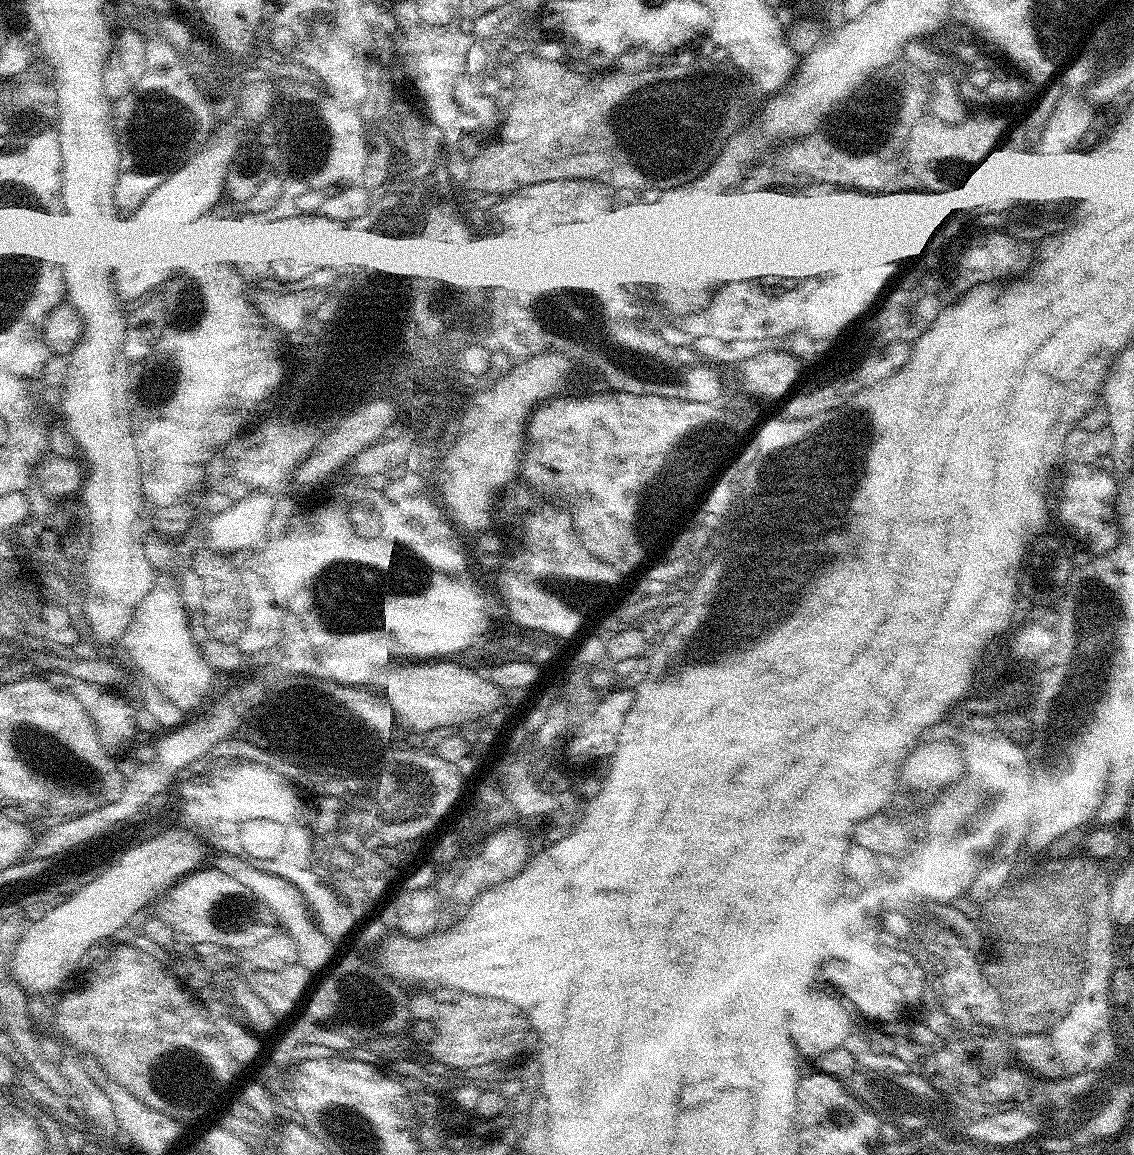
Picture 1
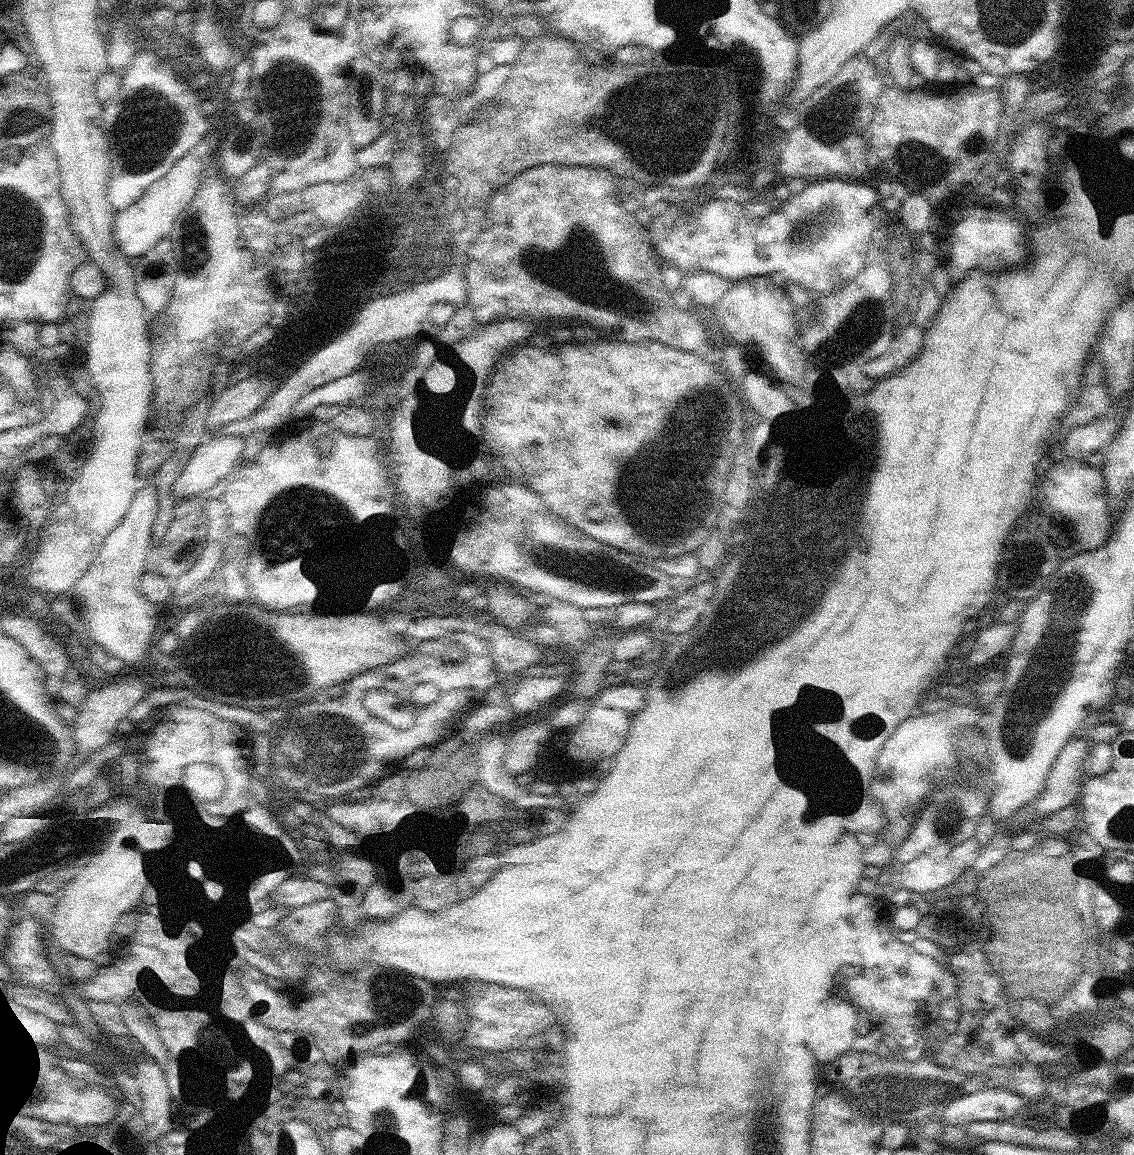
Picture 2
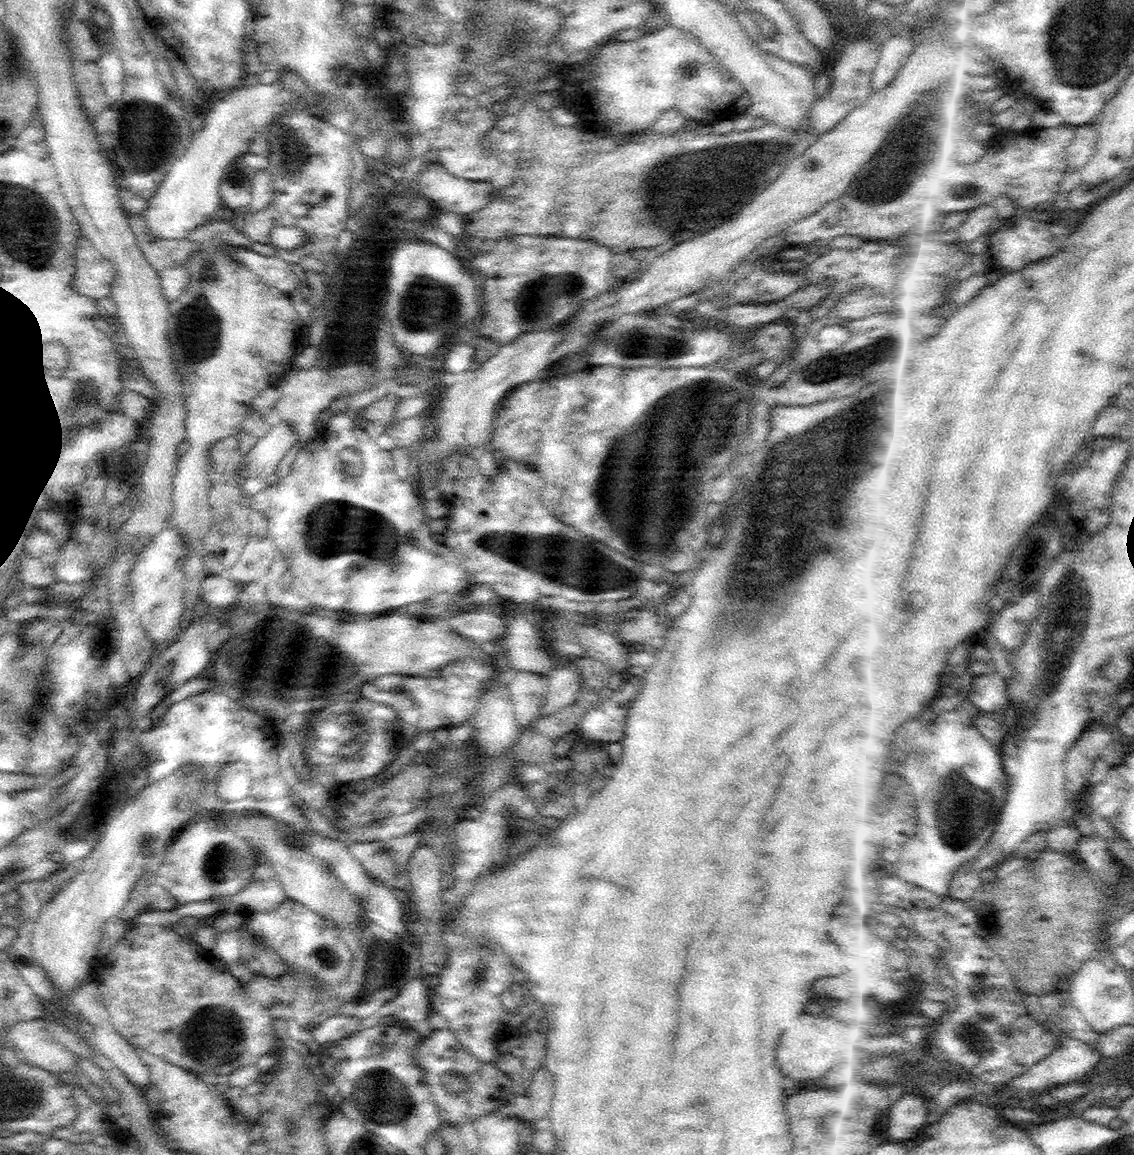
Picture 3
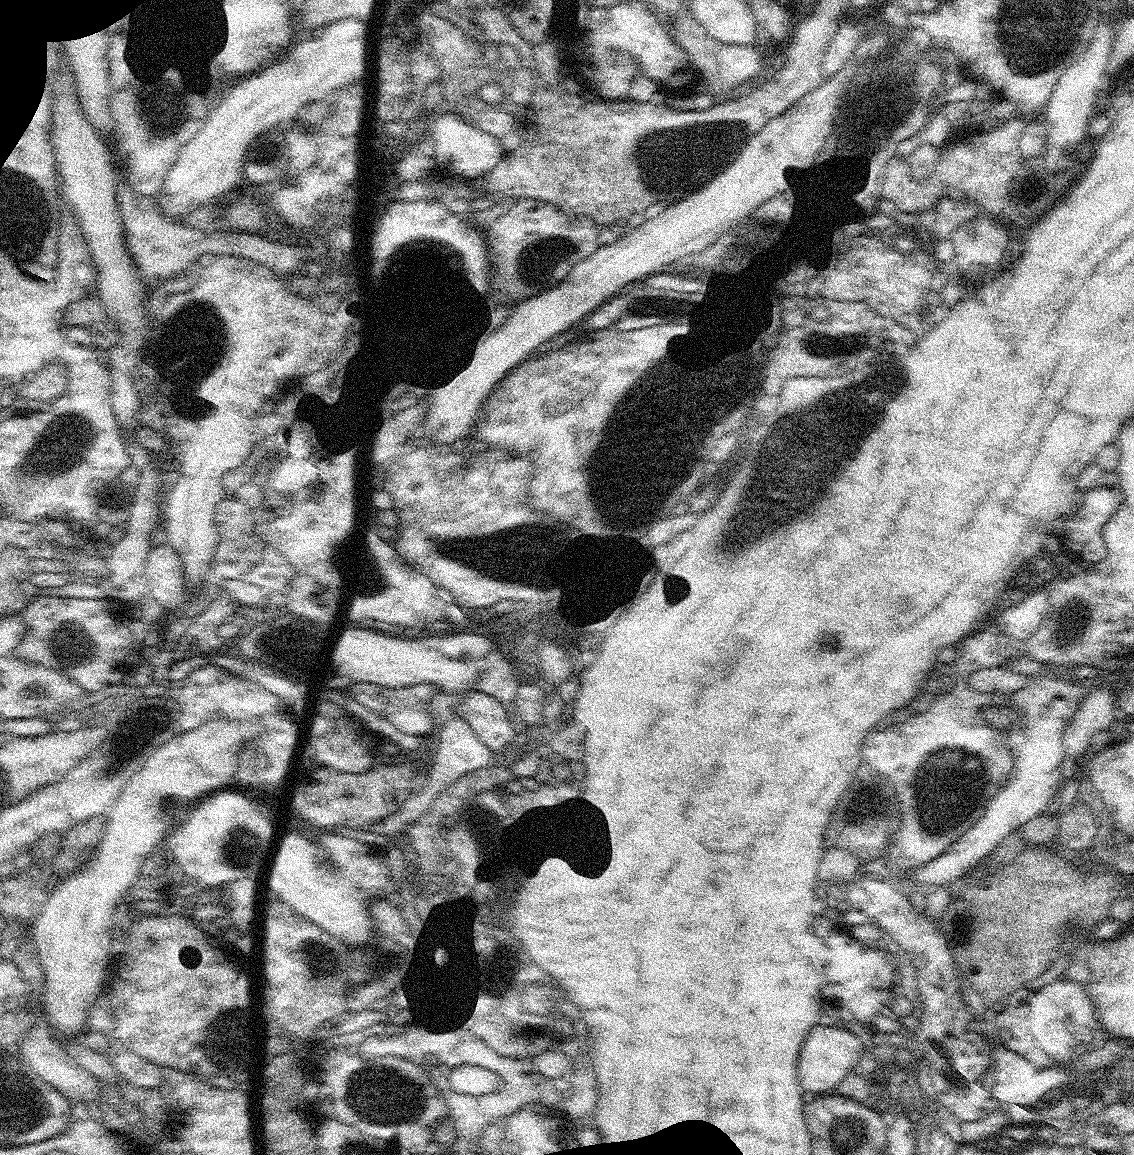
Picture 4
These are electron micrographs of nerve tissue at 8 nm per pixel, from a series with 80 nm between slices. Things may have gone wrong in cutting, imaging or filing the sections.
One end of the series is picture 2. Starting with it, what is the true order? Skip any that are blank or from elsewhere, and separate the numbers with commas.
2, 1, 3, 4

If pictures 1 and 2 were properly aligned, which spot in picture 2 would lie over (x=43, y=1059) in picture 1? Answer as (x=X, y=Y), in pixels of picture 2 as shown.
(x=101, y=1027)

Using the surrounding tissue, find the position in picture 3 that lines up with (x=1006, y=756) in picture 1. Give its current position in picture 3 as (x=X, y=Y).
(x=972, y=750)

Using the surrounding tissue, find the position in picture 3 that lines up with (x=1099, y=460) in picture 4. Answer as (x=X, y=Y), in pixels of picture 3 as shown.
(x=1117, y=407)

